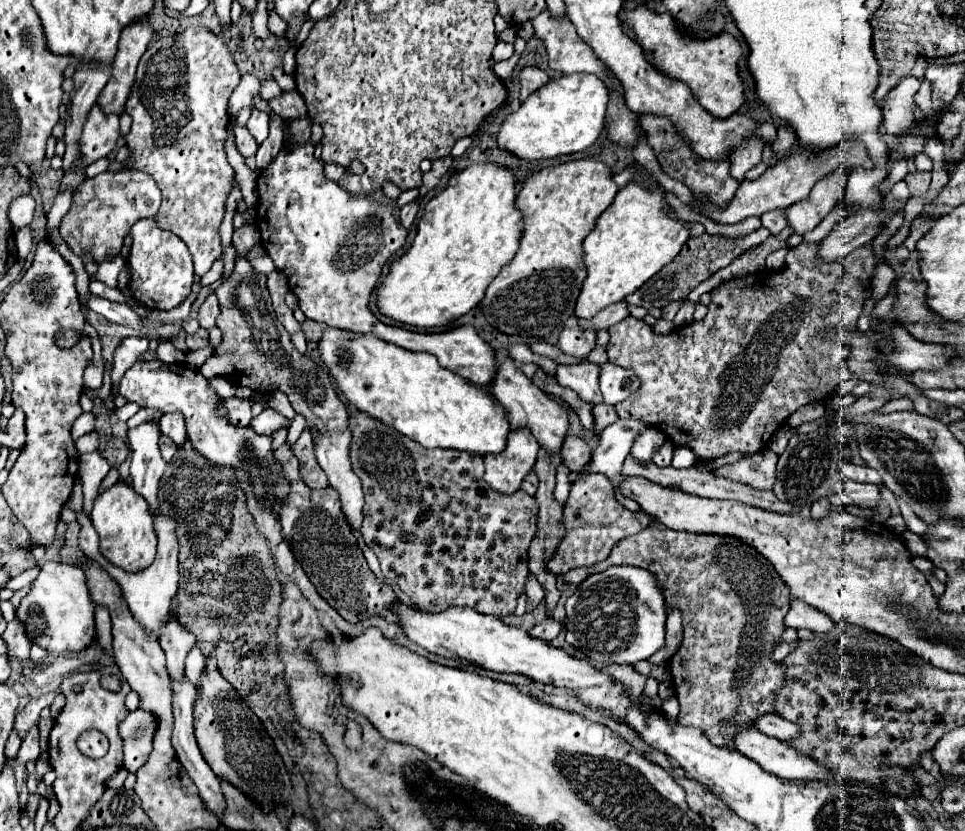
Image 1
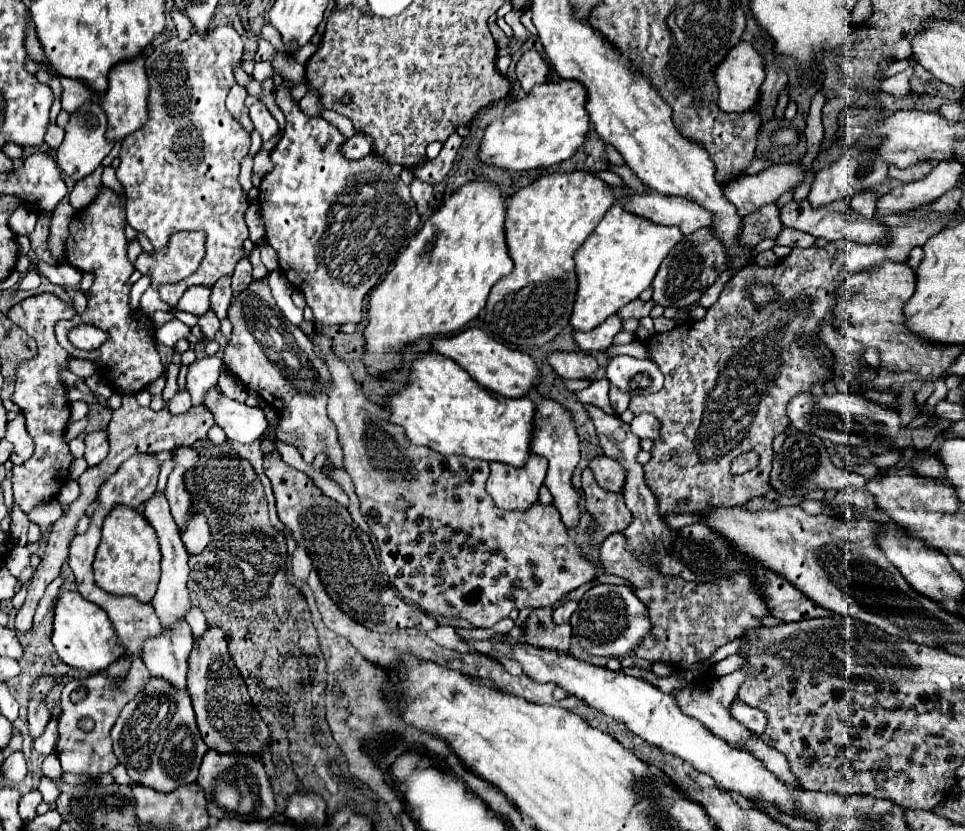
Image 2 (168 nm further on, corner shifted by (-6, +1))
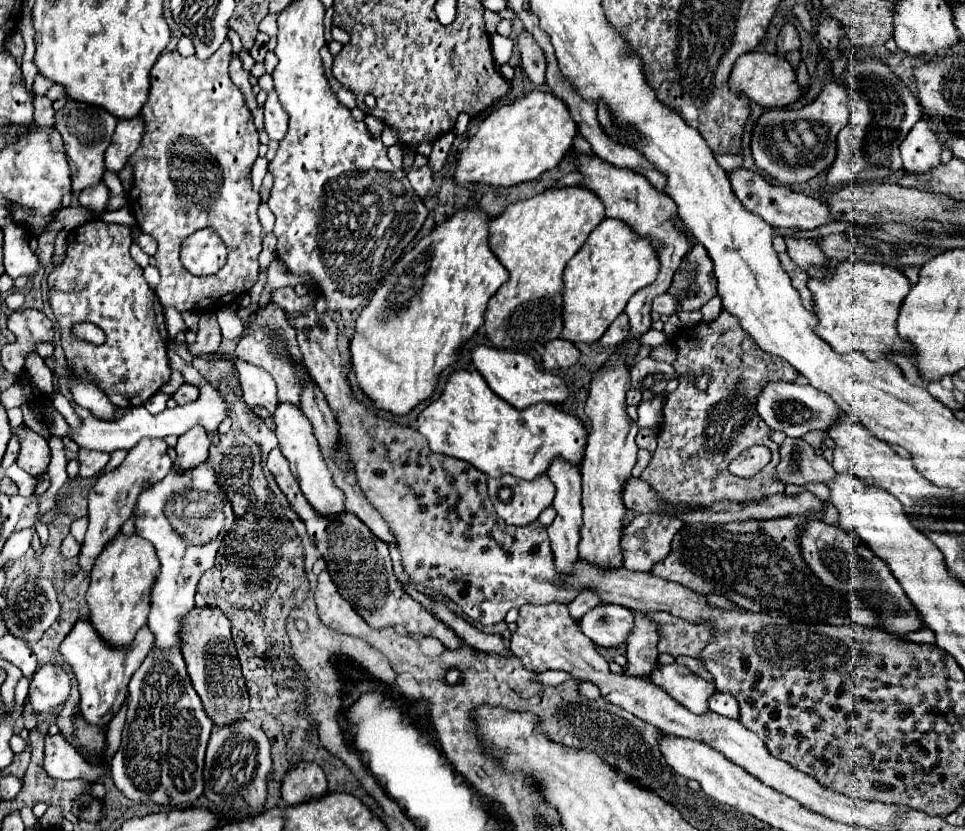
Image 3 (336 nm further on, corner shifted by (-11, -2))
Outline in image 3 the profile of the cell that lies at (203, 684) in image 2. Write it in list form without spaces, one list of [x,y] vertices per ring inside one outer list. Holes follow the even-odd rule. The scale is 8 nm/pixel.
[[[195,607],[181,621],[181,651],[191,675],[191,683],[199,693],[207,715],[215,725],[229,725],[249,709],[249,693],[241,675],[239,659],[231,639],[229,619],[217,607]]]

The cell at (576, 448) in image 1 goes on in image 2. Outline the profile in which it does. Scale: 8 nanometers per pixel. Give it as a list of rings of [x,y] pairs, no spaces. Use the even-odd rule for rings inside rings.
[[[594,456],[590,458],[590,470],[594,472],[598,484],[604,490],[610,492],[622,492],[624,486],[624,468],[620,468],[620,464],[616,464],[616,460],[608,458],[608,456]]]

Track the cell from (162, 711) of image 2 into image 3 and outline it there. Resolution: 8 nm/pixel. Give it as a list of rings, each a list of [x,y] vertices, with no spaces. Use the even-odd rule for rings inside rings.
[[[153,647],[129,681],[129,701],[127,701],[127,721],[123,729],[123,741],[117,755],[111,759],[111,777],[117,789],[131,801],[153,801],[157,805],[169,805],[169,807],[181,803],[193,803],[203,793],[203,759],[211,727],[213,721],[207,717],[203,703],[191,685],[181,649]]]

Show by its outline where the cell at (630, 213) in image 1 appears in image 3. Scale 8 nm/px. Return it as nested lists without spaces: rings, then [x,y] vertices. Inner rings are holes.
[[[603,219],[589,235],[585,245],[571,257],[563,273],[563,331],[561,339],[571,343],[595,343],[613,323],[613,319],[623,313],[627,301],[641,287],[647,287],[657,277],[657,255],[653,255],[653,247],[645,243],[645,239],[637,239],[625,223],[619,219]]]

